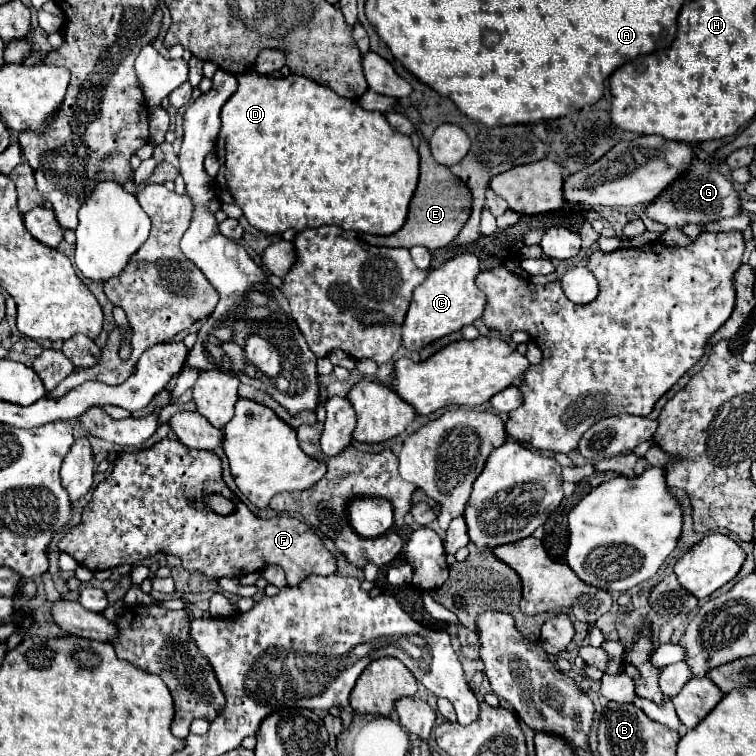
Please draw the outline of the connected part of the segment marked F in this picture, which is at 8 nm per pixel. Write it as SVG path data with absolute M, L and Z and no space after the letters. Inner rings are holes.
M163 439L163 441L159 441L157 445L153 445L153 447L149 447L149 449L141 449L141 451L137 451L137 453L121 453L121 455L117 457L115 465L113 465L113 471L93 489L93 499L83 507L83 515L81 515L81 517L83 517L81 525L75 525L73 529L69 529L69 531L65 533L65 537L59 541L59 551L69 553L79 565L85 565L85 567L91 569L91 571L113 569L113 567L117 567L117 565L137 565L139 561L147 559L149 555L155 555L157 551L165 551L165 553L169 553L169 555L177 555L177 557L183 561L183 569L187 569L187 571L199 571L199 573L203 573L203 575L207 575L207 577L213 577L213 579L219 579L219 577L243 577L243 575L247 575L247 573L261 571L261 569L263 569L265 565L269 565L269 563L275 563L275 565L281 565L281 567L283 567L289 585L299 585L307 575L313 575L313 573L315 573L315 575L333 575L335 569L337 569L333 555L327 551L327 547L323 545L323 541L311 531L311 527L309 527L307 523L303 523L301 519L295 519L295 517L291 517L291 515L279 515L279 517L273 517L273 519L261 519L261 517L253 515L253 513L247 509L247 505L241 503L241 501L229 491L229 487L225 485L225 481L223 481L223 477L221 477L221 459L219 459L213 451L187 449L187 447L181 445L179 441L171 441L171 439ZM211 493L219 493L219 495L231 499L233 505L235 505L235 509L233 509L229 515L217 515L217 513L213 513L213 511L203 503L203 497L205 497L205 495L211 495Z

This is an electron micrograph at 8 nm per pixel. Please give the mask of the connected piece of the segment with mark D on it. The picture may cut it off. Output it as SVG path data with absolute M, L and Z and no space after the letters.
M249 71L249 73L239 75L237 79L239 79L239 89L229 97L229 101L221 109L223 125L221 125L215 151L223 165L223 177L229 187L231 197L235 199L235 205L243 209L243 215L255 229L265 231L265 233L283 233L285 229L305 231L305 229L315 229L321 225L337 225L341 229L349 229L349 231L353 229L359 233L391 235L403 227L407 219L407 211L409 211L409 201L419 181L419 153L411 145L411 139L407 135L399 135L399 131L395 131L381 113L365 111L357 101L339 97L335 91L327 89L325 85L309 81L301 75L289 75L283 79L275 79L275 77L261 77L261 75L255 75L255 71Z

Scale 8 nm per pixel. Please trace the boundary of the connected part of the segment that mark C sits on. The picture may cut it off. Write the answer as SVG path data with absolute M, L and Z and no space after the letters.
M471 253L457 255L445 265L427 273L425 281L413 291L411 307L407 311L403 323L403 345L407 351L419 351L435 339L459 331L465 325L471 325L485 311L487 297L475 285L475 277L479 275L479 259Z

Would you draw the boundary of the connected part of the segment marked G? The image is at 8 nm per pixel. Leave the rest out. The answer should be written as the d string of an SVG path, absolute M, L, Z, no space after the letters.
M695 159L691 169L685 173L685 177L679 179L675 185L671 185L667 191L663 191L653 201L653 205L649 205L645 209L645 215L651 217L653 221L667 225L667 231L662 234L658 241L669 245L669 247L683 247L683 245L691 243L691 239L681 233L683 225L687 225L687 223L701 223L703 225L709 221L717 221L721 217L739 215L739 211L741 211L741 199L739 199L737 191L733 189L733 183L729 179L725 179L707 161Z

